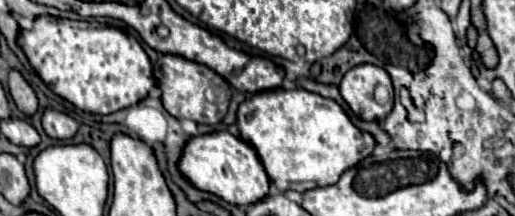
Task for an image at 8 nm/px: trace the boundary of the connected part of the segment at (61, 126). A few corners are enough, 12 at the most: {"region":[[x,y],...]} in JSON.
{"region":[[44,109],[42,127],[52,139],[70,139],[78,123],[60,111]]}

